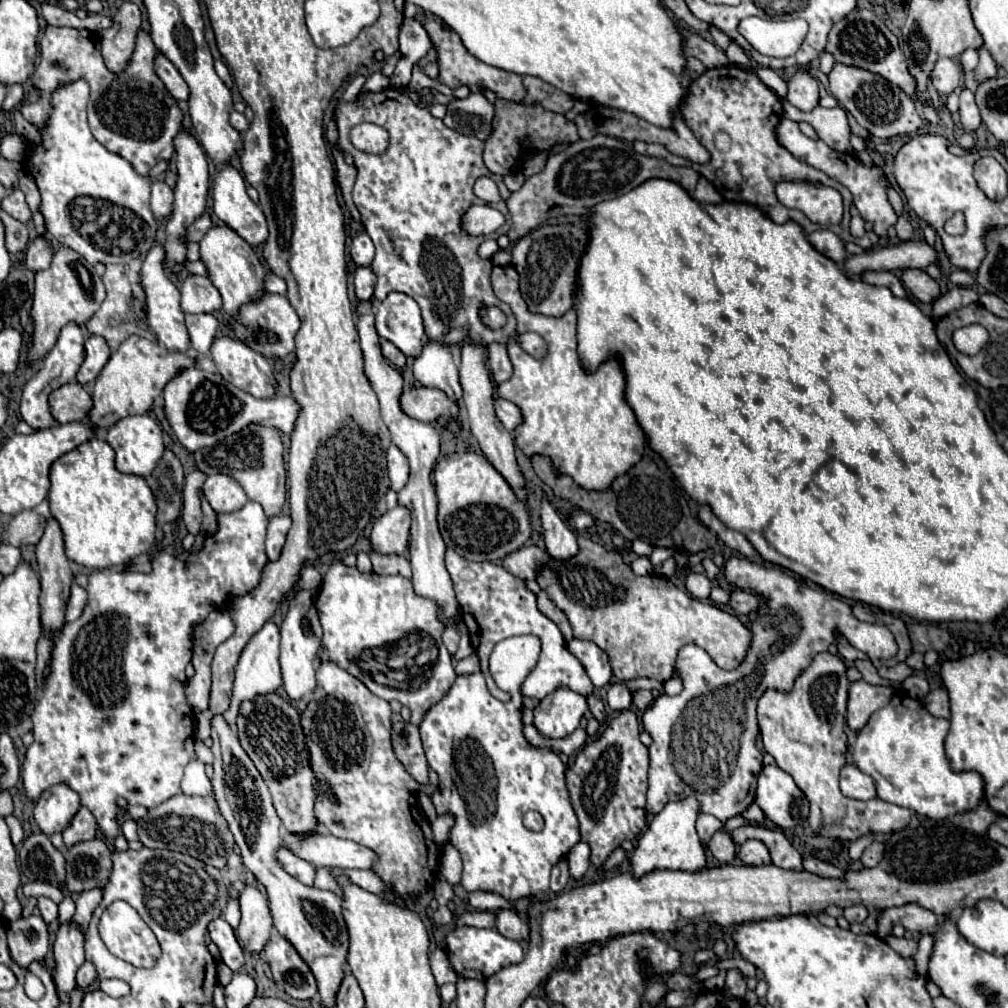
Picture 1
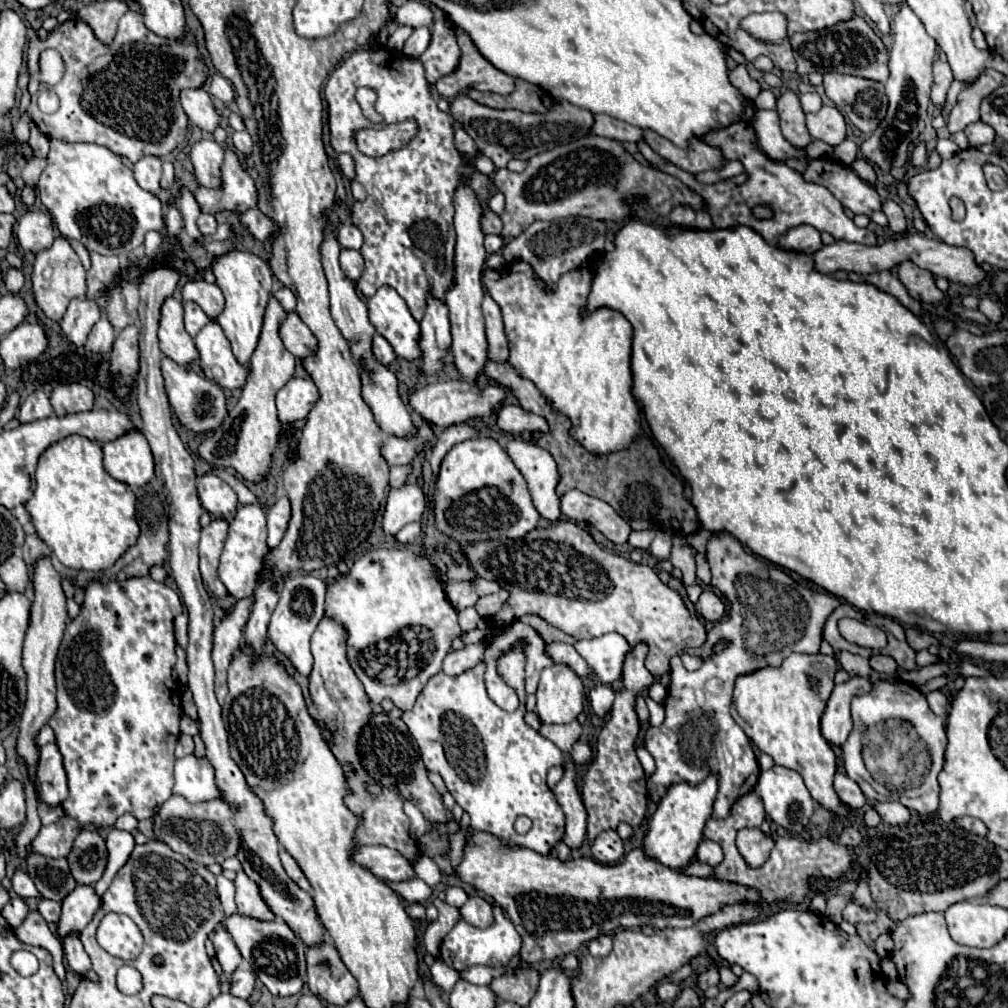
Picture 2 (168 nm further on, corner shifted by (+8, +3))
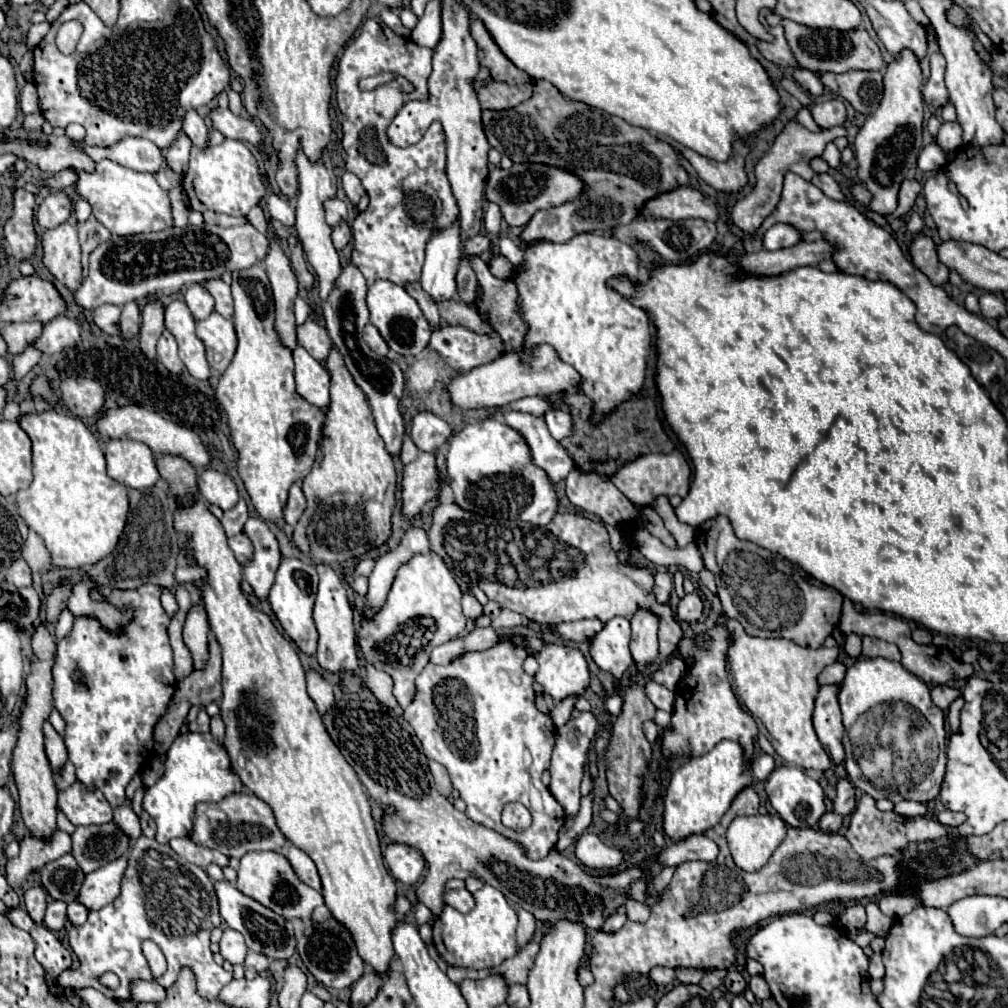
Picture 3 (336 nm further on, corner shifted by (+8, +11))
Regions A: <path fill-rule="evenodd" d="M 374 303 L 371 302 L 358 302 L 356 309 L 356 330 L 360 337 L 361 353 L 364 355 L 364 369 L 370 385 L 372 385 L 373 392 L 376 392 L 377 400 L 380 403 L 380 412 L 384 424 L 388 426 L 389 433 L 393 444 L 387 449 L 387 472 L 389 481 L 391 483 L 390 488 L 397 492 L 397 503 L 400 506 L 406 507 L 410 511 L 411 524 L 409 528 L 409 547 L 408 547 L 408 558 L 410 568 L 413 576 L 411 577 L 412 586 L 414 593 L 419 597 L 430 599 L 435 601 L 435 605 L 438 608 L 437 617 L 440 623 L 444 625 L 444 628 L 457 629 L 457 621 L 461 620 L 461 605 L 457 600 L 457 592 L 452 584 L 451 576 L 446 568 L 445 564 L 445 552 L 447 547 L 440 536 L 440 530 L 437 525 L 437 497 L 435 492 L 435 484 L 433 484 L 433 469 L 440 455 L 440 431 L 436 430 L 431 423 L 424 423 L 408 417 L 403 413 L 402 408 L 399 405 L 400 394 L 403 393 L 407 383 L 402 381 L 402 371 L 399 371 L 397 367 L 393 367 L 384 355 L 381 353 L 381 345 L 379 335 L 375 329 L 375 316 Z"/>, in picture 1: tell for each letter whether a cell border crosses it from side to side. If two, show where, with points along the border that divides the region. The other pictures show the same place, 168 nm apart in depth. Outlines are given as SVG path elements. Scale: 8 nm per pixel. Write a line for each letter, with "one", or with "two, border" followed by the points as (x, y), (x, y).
A: two, border (392, 444), (405, 456), (408, 463), (408, 479), (405, 485), (397, 492)

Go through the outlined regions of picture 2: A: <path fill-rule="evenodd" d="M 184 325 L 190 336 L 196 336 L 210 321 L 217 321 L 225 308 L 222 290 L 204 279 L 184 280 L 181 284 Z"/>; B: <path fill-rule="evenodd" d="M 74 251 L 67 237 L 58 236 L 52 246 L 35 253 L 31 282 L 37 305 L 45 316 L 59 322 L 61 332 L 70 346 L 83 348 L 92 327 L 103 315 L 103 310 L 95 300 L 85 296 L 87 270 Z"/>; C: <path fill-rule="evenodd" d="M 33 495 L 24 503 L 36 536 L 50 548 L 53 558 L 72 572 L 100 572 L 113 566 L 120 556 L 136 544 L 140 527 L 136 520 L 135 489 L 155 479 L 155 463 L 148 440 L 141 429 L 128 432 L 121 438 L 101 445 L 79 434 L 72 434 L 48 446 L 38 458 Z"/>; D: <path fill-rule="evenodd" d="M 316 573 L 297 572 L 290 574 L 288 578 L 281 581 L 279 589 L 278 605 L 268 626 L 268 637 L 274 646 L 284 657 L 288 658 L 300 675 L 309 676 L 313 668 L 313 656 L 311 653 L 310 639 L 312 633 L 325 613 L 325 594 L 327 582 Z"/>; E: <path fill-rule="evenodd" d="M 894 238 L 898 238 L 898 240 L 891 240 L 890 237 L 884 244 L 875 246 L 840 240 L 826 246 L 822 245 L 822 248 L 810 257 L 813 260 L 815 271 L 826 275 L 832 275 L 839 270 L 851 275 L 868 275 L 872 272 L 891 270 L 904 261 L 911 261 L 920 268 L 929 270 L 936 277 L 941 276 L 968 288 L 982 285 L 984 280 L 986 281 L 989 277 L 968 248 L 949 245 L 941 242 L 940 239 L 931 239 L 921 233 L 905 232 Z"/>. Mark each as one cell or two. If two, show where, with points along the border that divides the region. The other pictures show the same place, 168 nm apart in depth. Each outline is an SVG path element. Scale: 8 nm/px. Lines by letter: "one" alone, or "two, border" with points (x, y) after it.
A: two, border (183, 303), (188, 300), (194, 301), (210, 320)
B: two, border (84, 296), (74, 297), (67, 304), (67, 308), (59, 321)
C: two, border (101, 445), (103, 467), (115, 479), (123, 481), (133, 490)
D: one
E: one

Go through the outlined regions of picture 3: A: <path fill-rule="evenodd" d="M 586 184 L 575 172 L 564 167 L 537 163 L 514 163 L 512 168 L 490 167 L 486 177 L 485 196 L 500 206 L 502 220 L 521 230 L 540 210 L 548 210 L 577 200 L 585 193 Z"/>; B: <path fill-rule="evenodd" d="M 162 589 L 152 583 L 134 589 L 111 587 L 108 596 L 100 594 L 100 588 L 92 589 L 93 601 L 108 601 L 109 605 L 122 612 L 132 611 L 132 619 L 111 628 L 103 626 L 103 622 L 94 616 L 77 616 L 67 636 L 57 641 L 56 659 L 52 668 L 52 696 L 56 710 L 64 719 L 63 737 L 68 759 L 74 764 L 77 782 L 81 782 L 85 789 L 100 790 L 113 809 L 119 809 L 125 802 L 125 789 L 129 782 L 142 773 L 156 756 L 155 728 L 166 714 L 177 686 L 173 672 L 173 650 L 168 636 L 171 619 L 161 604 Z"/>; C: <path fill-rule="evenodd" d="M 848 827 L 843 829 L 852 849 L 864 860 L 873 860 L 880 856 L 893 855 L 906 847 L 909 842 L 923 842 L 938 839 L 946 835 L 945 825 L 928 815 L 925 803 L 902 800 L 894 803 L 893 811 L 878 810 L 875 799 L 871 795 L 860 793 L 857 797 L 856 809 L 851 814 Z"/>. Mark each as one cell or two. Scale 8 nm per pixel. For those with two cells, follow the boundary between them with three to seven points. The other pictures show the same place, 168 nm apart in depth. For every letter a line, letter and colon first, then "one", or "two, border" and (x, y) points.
A: one
B: one
C: two, border (893, 811), (906, 817), (928, 815)

